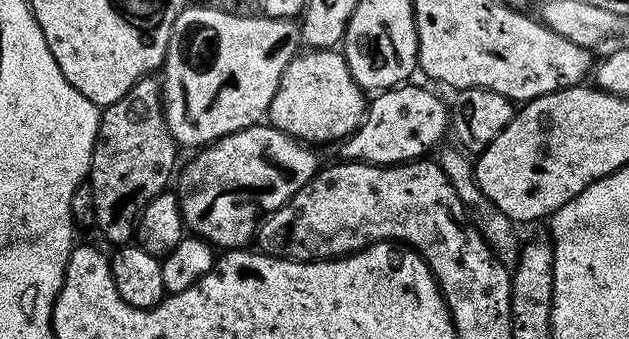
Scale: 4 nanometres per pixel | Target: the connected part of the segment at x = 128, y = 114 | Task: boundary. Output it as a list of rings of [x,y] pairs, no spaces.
[[[154,75],[143,76],[117,102],[106,105],[99,118],[99,133],[91,155],[89,187],[93,190],[95,203],[95,224],[103,231],[111,246],[123,246],[136,235],[139,218],[145,206],[157,198],[157,194],[168,191],[171,175],[175,172],[175,151],[177,145],[171,136],[163,113],[161,84]]]

